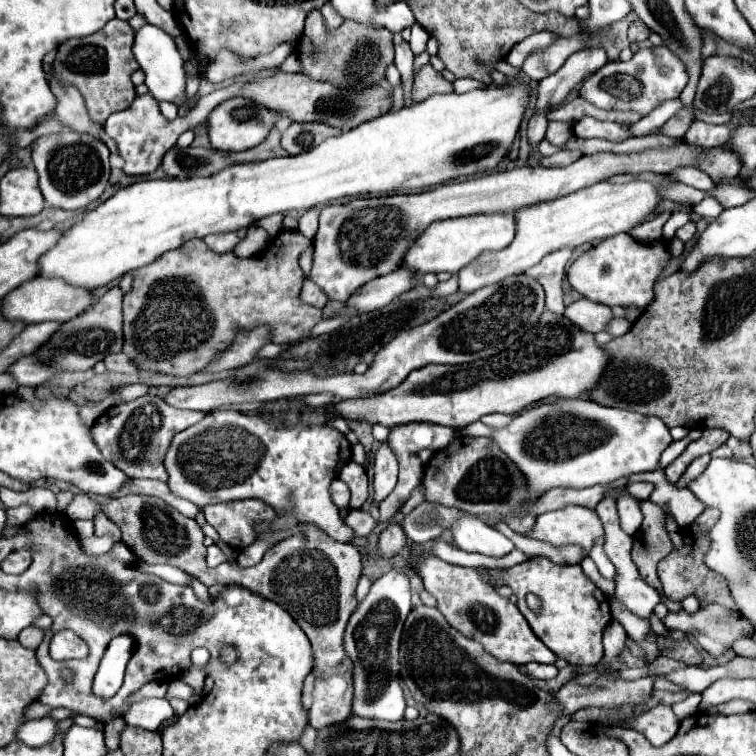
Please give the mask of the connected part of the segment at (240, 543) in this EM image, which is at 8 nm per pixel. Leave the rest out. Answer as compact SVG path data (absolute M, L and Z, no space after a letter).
M235 500L235 502L223 502L223 504L211 504L203 508L203 514L207 518L207 522L219 532L221 540L233 548L235 552L243 552L247 546L251 546L255 542L255 526L259 522L273 522L275 520L275 512L271 506L267 506L261 500Z

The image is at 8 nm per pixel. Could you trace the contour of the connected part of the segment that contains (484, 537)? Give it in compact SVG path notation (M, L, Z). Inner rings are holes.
M471 516L457 520L451 532L457 548L465 552L479 552L485 556L501 558L513 550L513 542L507 536Z

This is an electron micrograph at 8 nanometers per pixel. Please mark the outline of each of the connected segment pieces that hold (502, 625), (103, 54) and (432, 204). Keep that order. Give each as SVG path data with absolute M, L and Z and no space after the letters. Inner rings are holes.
M433 554L419 560L417 568L425 590L437 600L437 608L445 616L445 620L467 638L481 642L489 654L515 665L529 662L555 663L557 657L533 634L533 630L529 630L529 624L527 620L523 620L519 608L513 606L509 598L501 598L489 584L485 584L475 568L447 564Z
M113 18L99 32L85 38L73 38L57 48L52 67L53 76L61 84L73 84L77 87L82 93L91 120L97 124L103 124L109 114L129 108L133 98L137 96L131 74L139 66L131 54L131 44L133 28L127 22Z
M681 144L675 148L647 150L641 154L617 156L609 152L599 152L591 156L581 156L577 162L563 168L513 168L505 172L483 174L477 178L447 182L429 192L419 194L395 194L383 198L355 198L345 204L327 204L319 216L319 230L313 242L313 268L309 280L313 280L329 300L345 302L365 282L393 272L401 256L407 252L411 242L435 220L459 218L469 214L489 214L489 212L513 212L523 206L531 206L543 200L553 200L557 196L569 194L573 190L587 188L591 184L603 182L615 174L639 174L639 172L659 172L667 174L677 166L695 166L711 176L715 184L721 178L735 178L741 170L739 156L729 148L703 150L701 146Z

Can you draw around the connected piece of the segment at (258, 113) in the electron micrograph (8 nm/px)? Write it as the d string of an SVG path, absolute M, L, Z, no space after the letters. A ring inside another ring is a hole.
M231 98L223 104L219 104L211 114L209 114L209 140L215 150L225 150L225 152L239 152L239 150L249 150L257 144L261 144L269 130L277 124L281 114L273 114L273 110L265 110L265 106L257 106L255 102L247 98Z

